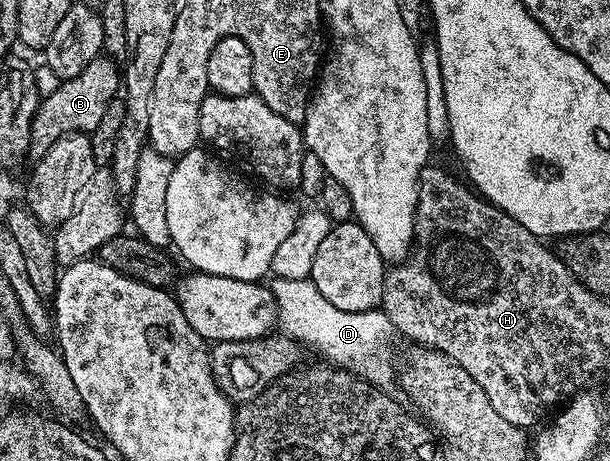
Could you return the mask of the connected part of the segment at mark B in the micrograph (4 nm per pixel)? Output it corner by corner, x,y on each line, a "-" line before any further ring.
102,57
100,61
87,64
83,72
74,78
66,78
55,92
40,99
37,115
33,118
33,145
32,149
38,155
47,152
55,140
61,135
70,132
92,132
103,119
108,105
118,97
123,86
123,70
111,59

